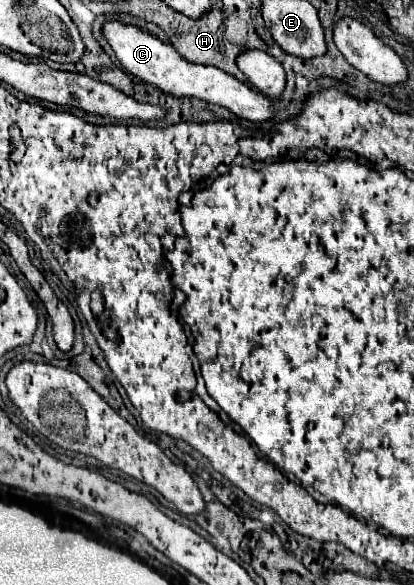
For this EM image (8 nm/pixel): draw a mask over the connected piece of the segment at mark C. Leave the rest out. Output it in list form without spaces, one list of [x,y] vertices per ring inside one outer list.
[[[107,21],[101,27],[101,33],[105,41],[111,45],[115,57],[119,63],[135,77],[139,77],[143,83],[155,85],[161,91],[175,95],[175,97],[195,97],[203,99],[207,103],[223,105],[237,117],[249,119],[249,121],[265,121],[269,119],[271,113],[271,101],[263,95],[257,95],[251,87],[235,79],[233,75],[211,67],[211,65],[197,65],[187,59],[183,59],[169,43],[159,41],[153,33],[143,31],[137,25],[131,23],[119,23],[119,21]]]

